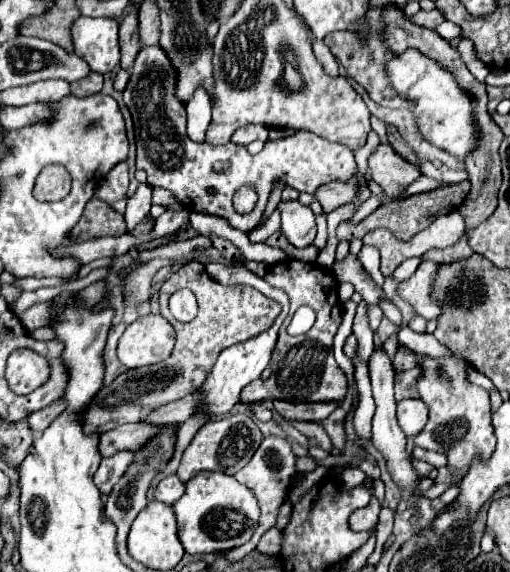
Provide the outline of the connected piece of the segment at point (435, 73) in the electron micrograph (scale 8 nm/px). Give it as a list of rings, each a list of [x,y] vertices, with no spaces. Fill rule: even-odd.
[[[408,50],[400,56],[394,56],[386,64],[386,72],[388,72],[394,88],[404,98],[414,102],[412,110],[418,116],[418,126],[420,126],[420,132],[424,134],[424,138],[430,140],[434,146],[450,152],[458,160],[464,160],[472,152],[472,148],[476,146],[476,140],[478,140],[476,122],[472,116],[472,108],[474,108],[472,96],[456,84],[454,76],[450,72],[440,68],[434,60],[422,56],[418,50]]]

